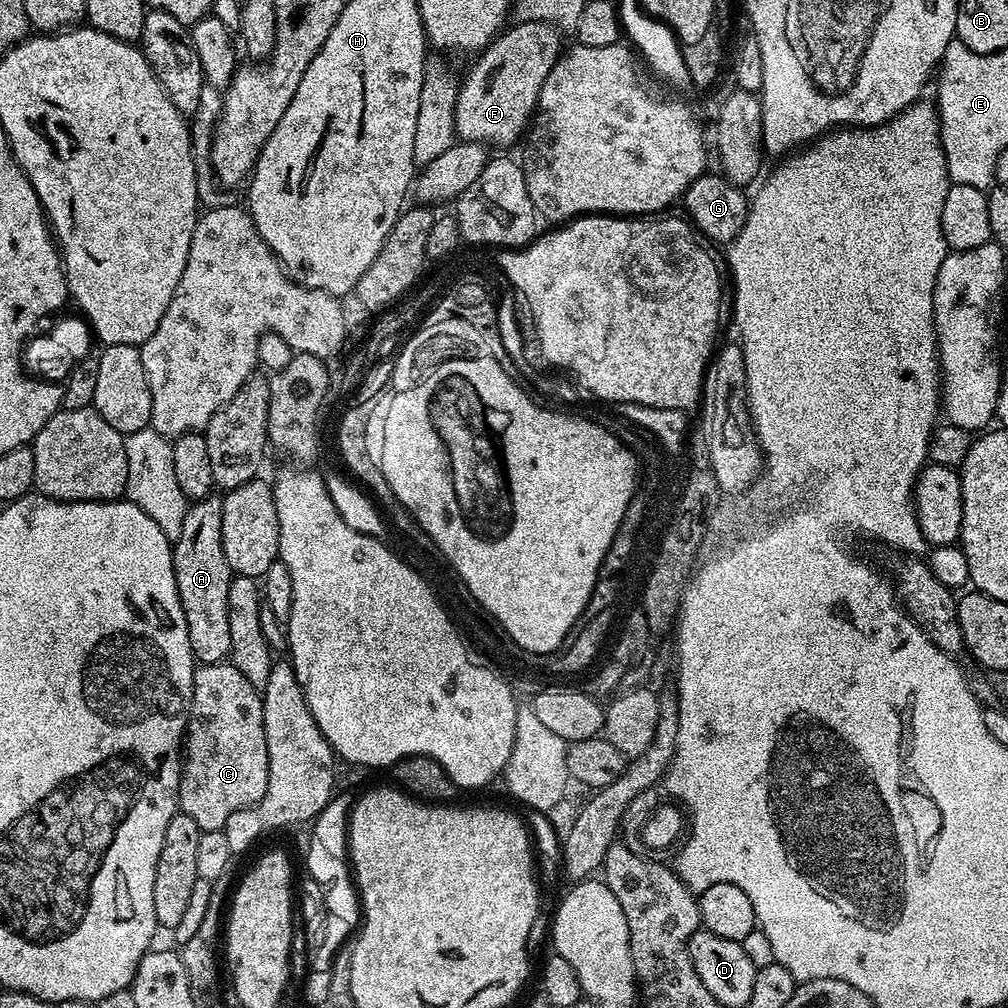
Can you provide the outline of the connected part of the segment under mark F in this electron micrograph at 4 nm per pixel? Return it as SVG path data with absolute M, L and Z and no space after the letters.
M516 22L505 27L483 52L455 89L456 135L475 144L512 144L525 135L542 94L546 74L562 54L561 33L552 24Z

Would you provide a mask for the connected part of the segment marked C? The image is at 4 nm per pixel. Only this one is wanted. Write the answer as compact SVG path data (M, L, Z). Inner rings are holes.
M230 662L200 664L192 673L192 708L182 741L179 811L190 814L201 832L223 830L230 814L251 808L268 789L268 751L264 729L264 701L261 693Z

